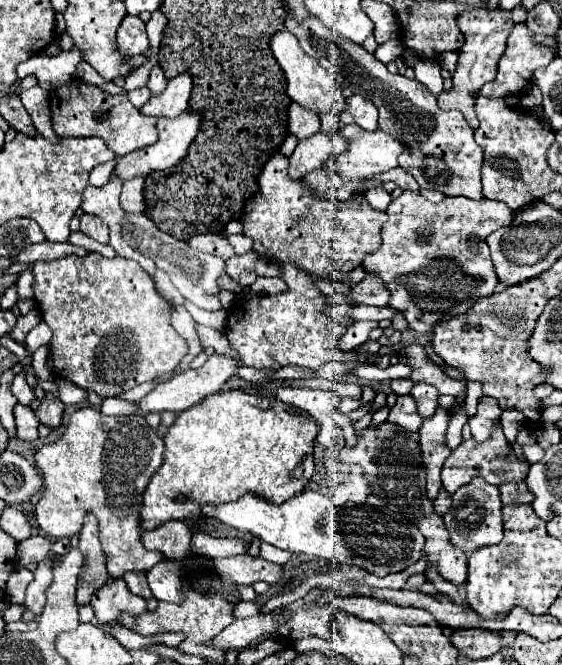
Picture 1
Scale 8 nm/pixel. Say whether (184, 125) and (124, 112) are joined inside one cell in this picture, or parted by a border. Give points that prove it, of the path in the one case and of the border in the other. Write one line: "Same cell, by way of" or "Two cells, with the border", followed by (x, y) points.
Two cells, with the border (117, 158), (123, 157), (128, 153), (136, 152), (138, 149), (143, 149), (144, 147), (156, 143), (156, 141), (158, 140), (157, 118)

